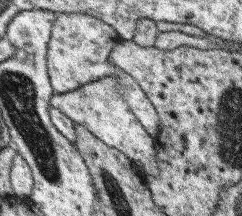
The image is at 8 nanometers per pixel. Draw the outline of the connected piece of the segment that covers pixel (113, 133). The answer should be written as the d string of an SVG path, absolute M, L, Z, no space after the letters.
M104 78L85 84L84 86L66 92L55 93L51 106L68 115L78 125L88 127L98 138L106 144L121 150L126 158L135 160L146 175L159 177L159 166L155 151L155 139L142 128L138 119L131 113L126 100L118 92L120 82L118 78Z

